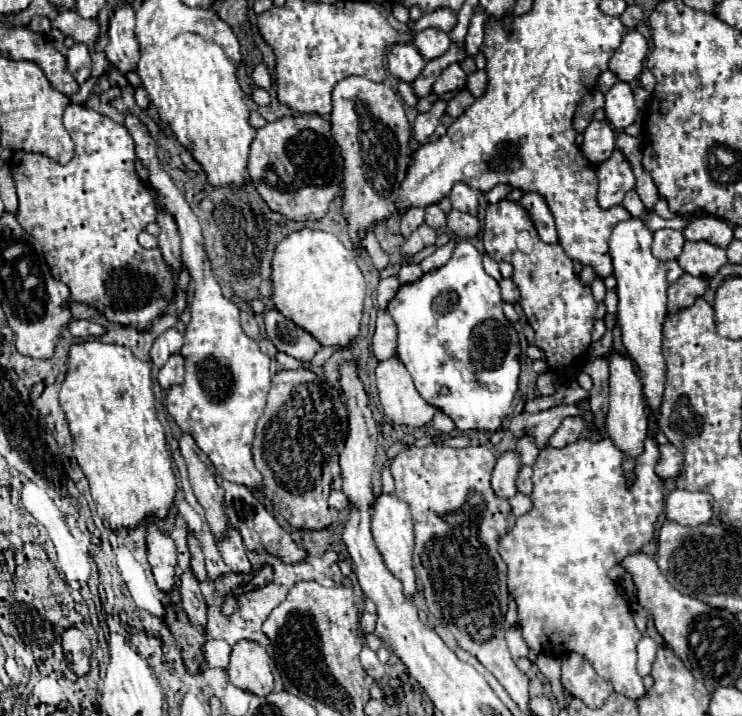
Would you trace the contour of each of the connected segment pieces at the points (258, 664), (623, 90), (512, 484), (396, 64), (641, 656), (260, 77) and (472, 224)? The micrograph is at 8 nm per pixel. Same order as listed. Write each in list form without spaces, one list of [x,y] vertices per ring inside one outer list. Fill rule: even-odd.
[[[238,641],[232,647],[228,679],[232,685],[248,693],[266,697],[274,689],[268,653],[254,641]]]
[[[618,81],[608,93],[606,93],[606,119],[616,125],[618,129],[624,129],[632,125],[638,117],[638,109],[634,107],[634,95],[632,87],[624,81]]]
[[[506,451],[498,457],[498,463],[492,473],[492,489],[498,497],[510,499],[512,495],[516,495],[518,491],[516,477],[520,467],[522,467],[522,461],[520,461],[520,453],[516,451]]]
[[[410,43],[394,45],[388,51],[388,69],[400,81],[412,83],[422,73],[424,65],[426,65],[424,57],[420,57],[418,49],[414,45],[410,45]]]
[[[650,637],[640,639],[640,643],[638,643],[638,675],[640,677],[650,675],[652,663],[656,659],[656,651],[658,651],[658,645],[654,643],[654,639],[650,639]]]
[[[260,63],[254,71],[252,71],[252,81],[254,85],[262,87],[262,89],[268,89],[272,85],[272,79],[270,79],[270,73],[266,71],[266,67]]]
[[[450,211],[448,213],[448,227],[456,233],[456,237],[460,239],[472,239],[478,235],[480,231],[480,223],[478,217],[470,215],[470,213],[460,213],[460,211]]]

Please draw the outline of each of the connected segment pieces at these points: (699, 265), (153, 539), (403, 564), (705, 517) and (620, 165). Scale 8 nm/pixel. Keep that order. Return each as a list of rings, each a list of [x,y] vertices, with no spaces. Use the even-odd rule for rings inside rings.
[[[686,241],[678,265],[692,277],[714,277],[722,265],[726,265],[726,251],[708,241]]]
[[[148,525],[146,527],[146,545],[148,545],[148,563],[152,565],[152,573],[156,579],[156,585],[162,591],[170,591],[174,585],[174,567],[176,567],[176,545],[170,539],[168,533],[162,533],[156,525]]]
[[[380,493],[372,507],[372,535],[374,535],[376,547],[386,563],[386,567],[392,571],[394,577],[398,577],[402,581],[404,593],[412,595],[416,591],[416,583],[414,583],[414,569],[412,569],[414,531],[412,531],[410,505],[406,501],[402,501],[400,497],[396,497],[394,493]]]
[[[674,489],[668,493],[666,517],[680,525],[702,525],[712,519],[712,495]]]
[[[616,149],[612,153],[612,157],[598,167],[598,181],[600,181],[598,205],[602,209],[610,209],[610,207],[620,205],[624,195],[630,189],[634,189],[636,181],[634,181],[632,169],[620,149]]]

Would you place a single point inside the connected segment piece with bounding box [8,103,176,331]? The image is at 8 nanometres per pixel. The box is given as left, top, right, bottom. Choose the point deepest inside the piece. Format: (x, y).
(87, 214)

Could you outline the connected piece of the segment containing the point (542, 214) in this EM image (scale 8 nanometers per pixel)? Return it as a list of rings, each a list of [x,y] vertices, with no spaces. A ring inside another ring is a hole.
[[[530,192],[522,196],[520,203],[526,207],[526,211],[536,225],[536,231],[538,231],[540,239],[544,243],[552,243],[552,245],[558,243],[555,221],[545,200],[539,194]]]

